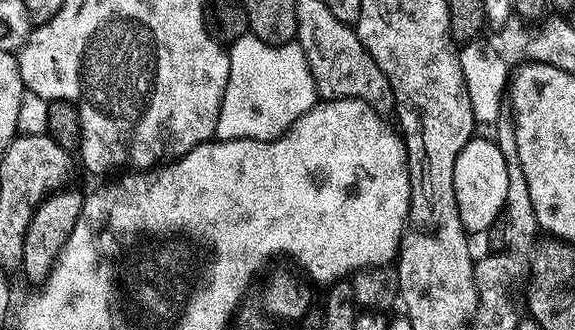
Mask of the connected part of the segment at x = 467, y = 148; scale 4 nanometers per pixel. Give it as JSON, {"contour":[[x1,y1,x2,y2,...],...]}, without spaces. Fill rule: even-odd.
{"contour":[[474,137,458,153,458,161,454,161,454,197,458,201,458,217,462,217,465,231,488,231,497,226,506,201,506,157,502,157,502,149,498,149,495,139,484,140]]}

